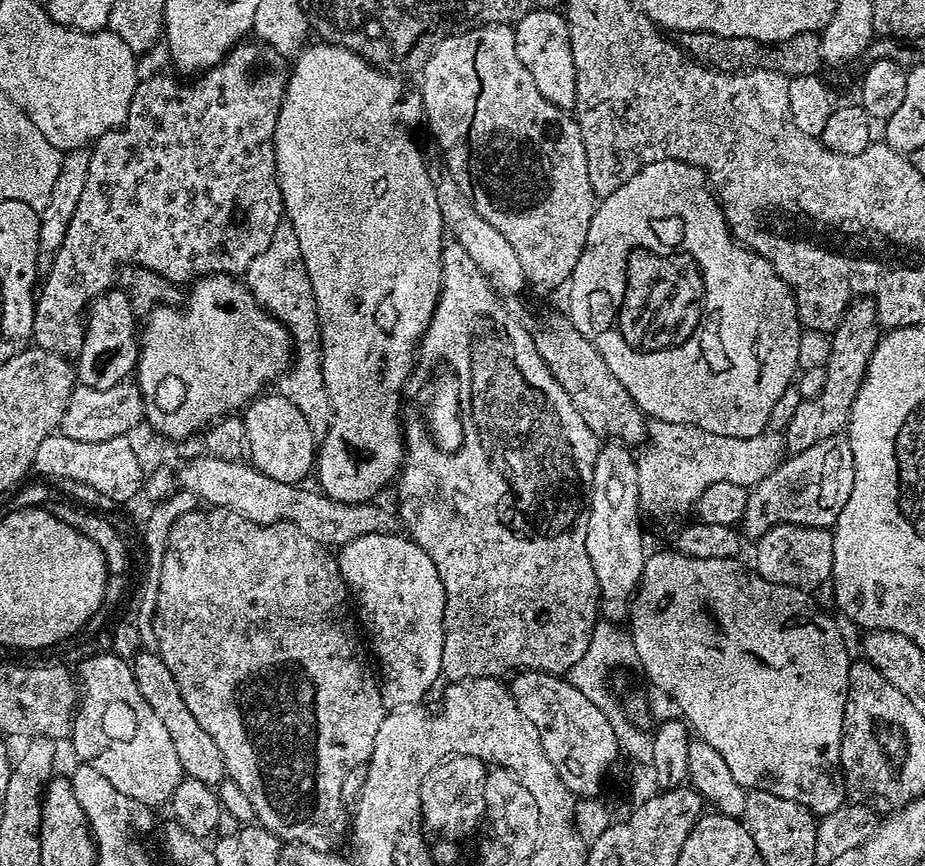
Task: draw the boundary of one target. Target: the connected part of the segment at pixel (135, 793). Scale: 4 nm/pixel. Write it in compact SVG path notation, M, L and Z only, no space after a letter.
M104 650L101 656L88 656L80 664L78 703L76 717L72 719L71 740L80 764L89 764L106 778L106 782L110 782L110 786L114 786L114 790L145 806L167 805L180 781L185 779L174 741L166 726L162 726L162 721L154 715L154 710L150 710L146 698L142 698L142 690L138 690L138 682L134 682L131 663L112 655L111 651Z

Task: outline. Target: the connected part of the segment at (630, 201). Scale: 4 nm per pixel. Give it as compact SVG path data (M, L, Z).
M659 160L648 164L638 174L634 174L630 182L618 186L614 194L603 197L597 203L590 230L586 234L582 258L578 258L578 266L574 266L574 274L566 291L568 319L596 347L598 354L606 358L606 366L614 370L614 378L618 378L618 382L626 386L626 390L645 417L653 420L698 426L710 434L722 434L730 438L754 438L768 428L770 410L774 410L774 402L778 402L782 390L790 387L797 375L802 325L799 316L796 315L796 298L792 294L792 289L776 273L770 261L745 248L732 235L724 220L724 209L720 207L713 189L706 183L704 173L699 168L691 168L681 160Z

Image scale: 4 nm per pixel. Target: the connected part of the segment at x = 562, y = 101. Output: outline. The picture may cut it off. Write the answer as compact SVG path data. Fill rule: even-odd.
M556 10L531 12L514 25L514 31L518 58L522 66L530 70L530 78L534 78L534 86L542 90L542 98L546 98L559 108L575 109L576 71L574 70L574 54L570 50L567 19Z

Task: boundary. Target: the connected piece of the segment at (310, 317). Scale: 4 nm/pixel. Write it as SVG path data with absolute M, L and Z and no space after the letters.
M282 222L274 230L274 238L270 238L270 246L250 262L246 273L246 283L248 288L256 295L256 300L263 307L268 309L276 319L284 323L295 348L294 363L288 371L280 377L278 381L279 395L286 397L298 410L302 410L302 418L310 426L313 436L322 438L328 433L328 428L332 425L332 400L328 397L328 392L324 389L324 375L322 374L322 362L320 357L320 319L316 309L316 299L314 298L314 286L310 286L310 274L306 274L306 262L302 262L302 246L298 246L298 234L294 234L291 224Z

